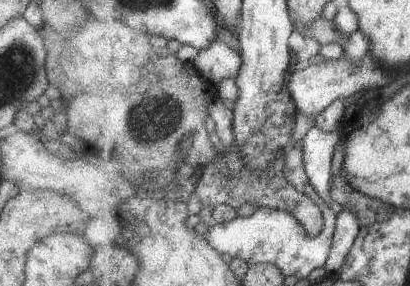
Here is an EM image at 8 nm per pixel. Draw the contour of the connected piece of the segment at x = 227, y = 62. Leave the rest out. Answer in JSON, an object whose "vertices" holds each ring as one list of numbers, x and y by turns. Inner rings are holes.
{"vertices":[[216,41,208,49,202,49,193,63,204,78,218,86,228,77,238,77,242,56,240,50,230,49,224,41]]}

